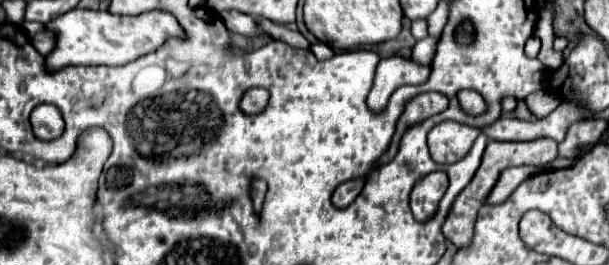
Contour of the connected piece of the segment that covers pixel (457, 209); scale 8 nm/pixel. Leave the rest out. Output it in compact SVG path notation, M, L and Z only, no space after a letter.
M490 140L486 150L484 150L484 156L482 156L482 164L476 172L476 176L472 178L472 182L456 196L448 216L446 216L446 222L442 224L442 234L446 236L446 240L450 240L456 248L466 248L470 246L472 242L472 236L474 236L474 222L476 222L476 216L478 216L478 210L484 206L488 194L492 192L494 184L498 182L498 176L502 170L510 168L510 166L522 166L522 164L548 164L552 162L554 158L558 156L558 144L552 142L552 140L534 140L534 142L496 142L496 140Z

